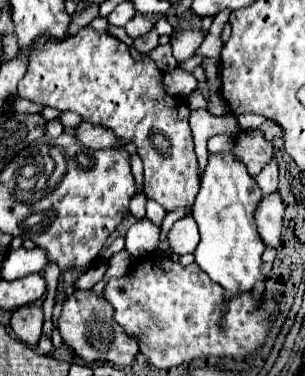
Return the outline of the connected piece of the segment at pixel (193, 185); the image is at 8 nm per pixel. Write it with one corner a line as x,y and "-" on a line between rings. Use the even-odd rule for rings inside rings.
81,28
75,36
63,42
47,42
27,56
27,72
21,78
19,96
43,106
57,108
61,112
77,112
83,120
109,126
119,140
133,142
137,154
145,164
145,196
159,202
167,212
177,208
191,208
199,192
199,166
193,150
193,138
189,128
189,108
181,98
173,98
161,88
161,70
153,60
135,62
129,54
129,46
109,32
97,32
93,28

